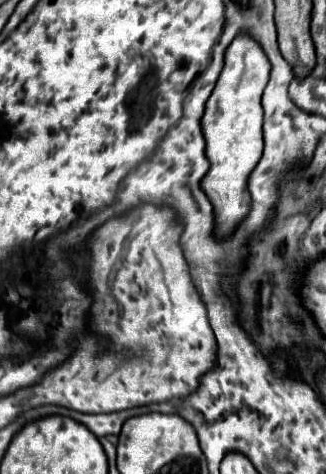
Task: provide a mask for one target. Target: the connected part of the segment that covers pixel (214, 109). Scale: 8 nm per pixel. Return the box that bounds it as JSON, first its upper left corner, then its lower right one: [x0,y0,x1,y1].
[202,36,270,236]

